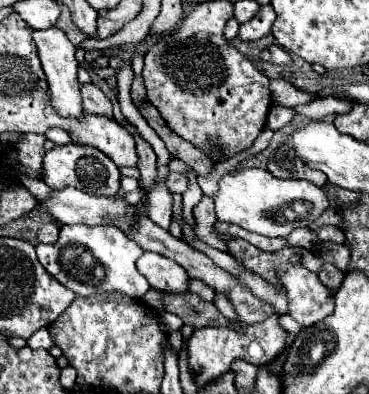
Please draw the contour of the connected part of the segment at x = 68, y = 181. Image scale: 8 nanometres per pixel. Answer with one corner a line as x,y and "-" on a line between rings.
56,145
50,149
44,157
44,181
52,189
64,189
64,187
76,187
90,195
106,195
114,197
120,189
120,171
118,167
98,149
88,145

